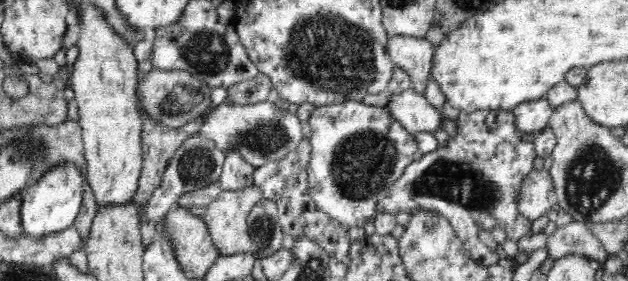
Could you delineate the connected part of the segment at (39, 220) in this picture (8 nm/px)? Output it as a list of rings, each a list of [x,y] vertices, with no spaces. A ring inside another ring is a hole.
[[[62,163],[54,167],[52,171],[40,173],[40,177],[34,185],[26,186],[22,193],[20,216],[23,234],[34,238],[42,238],[74,224],[82,203],[82,172],[70,165]]]

